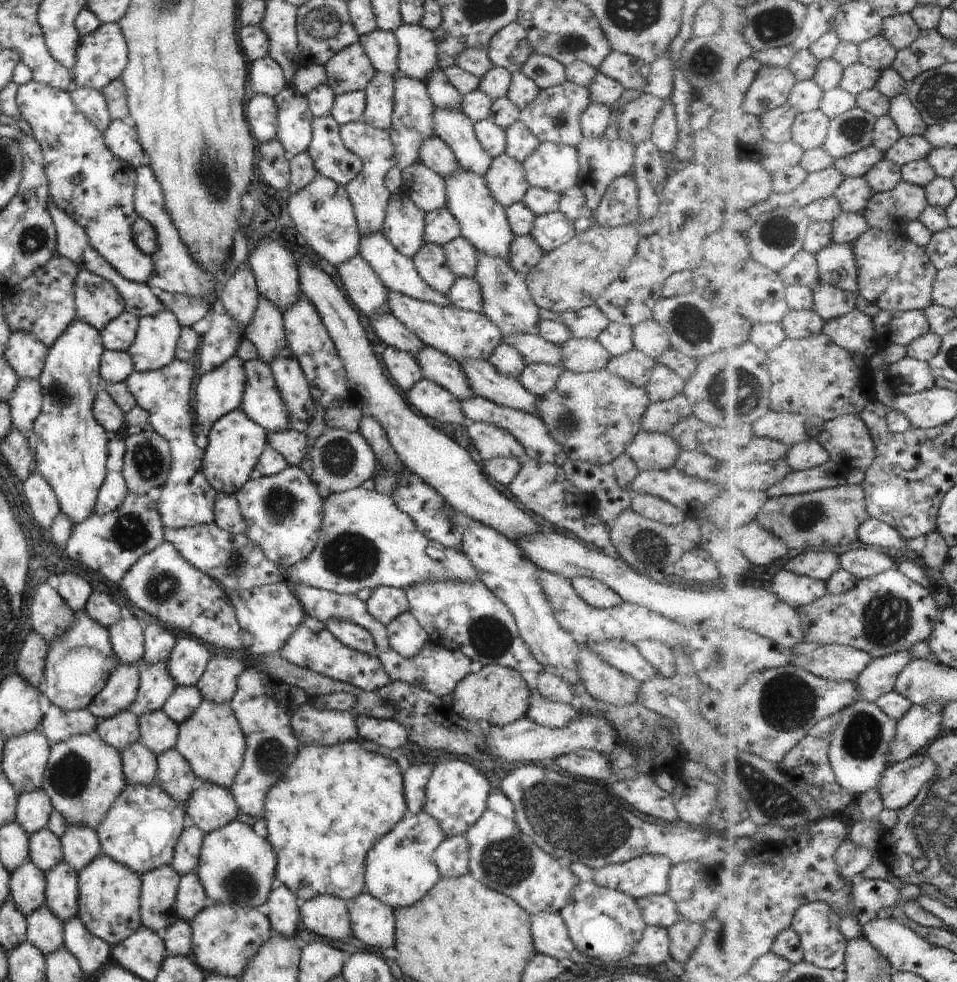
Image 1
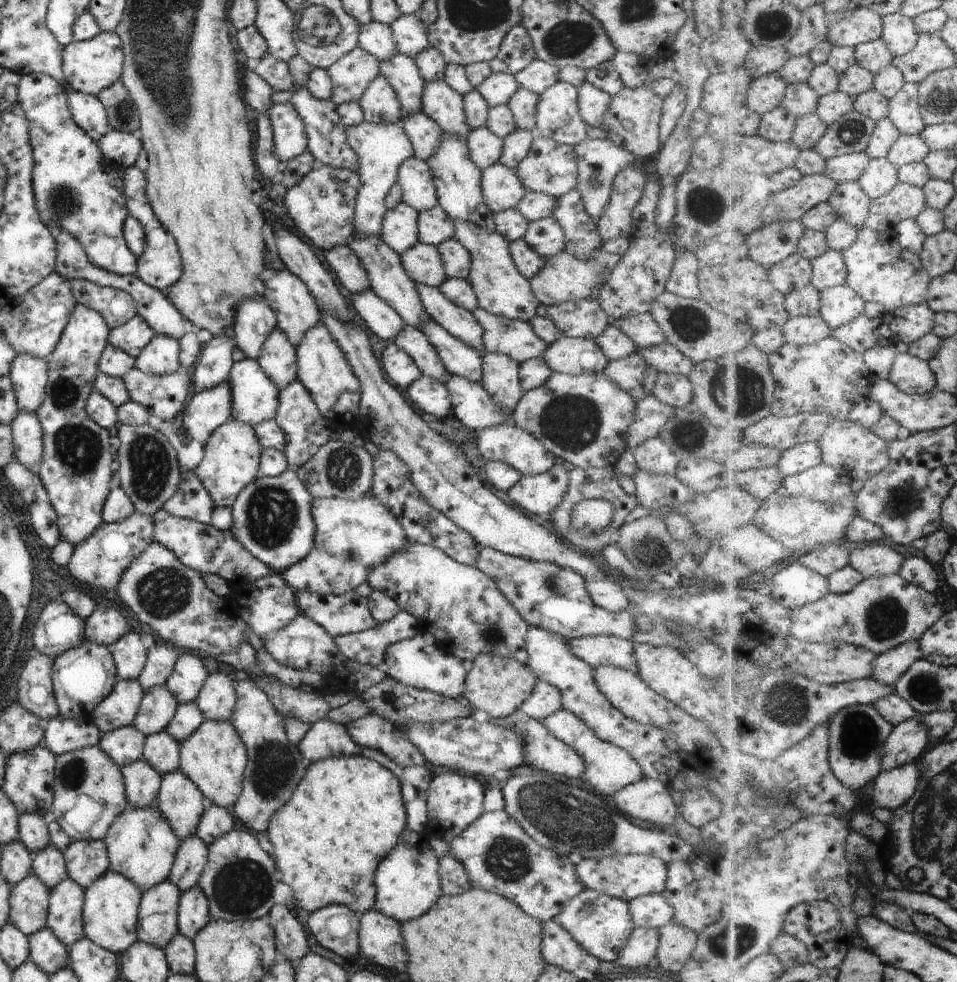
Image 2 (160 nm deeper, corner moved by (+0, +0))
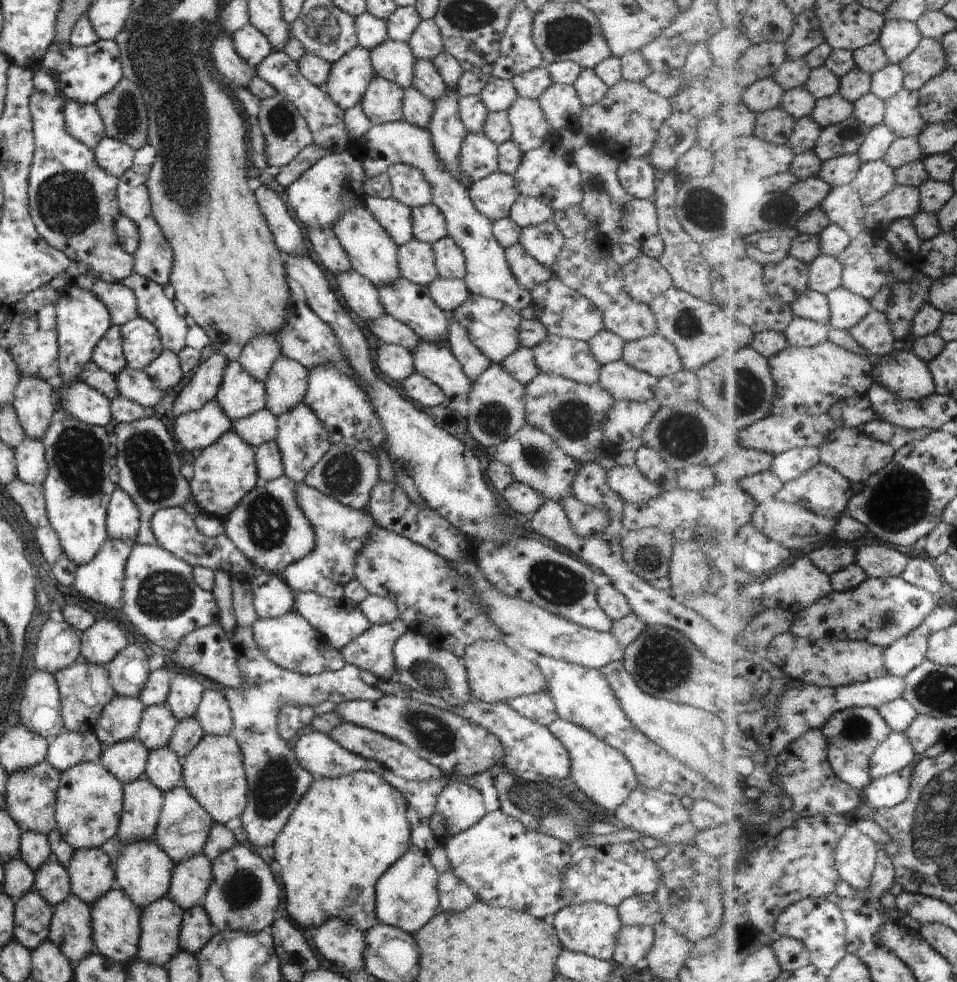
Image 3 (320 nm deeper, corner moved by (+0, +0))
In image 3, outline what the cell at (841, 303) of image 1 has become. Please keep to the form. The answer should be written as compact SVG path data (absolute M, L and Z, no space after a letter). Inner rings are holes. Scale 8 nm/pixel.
M843 286L828 294L832 319L830 326L836 329L850 331L870 314L870 300L851 292Z

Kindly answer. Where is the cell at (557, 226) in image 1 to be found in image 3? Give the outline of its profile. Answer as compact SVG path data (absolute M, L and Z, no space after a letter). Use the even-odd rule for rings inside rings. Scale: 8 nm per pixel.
M549 220L523 227L517 243L533 260L550 268L557 258L563 241L564 238L557 226Z

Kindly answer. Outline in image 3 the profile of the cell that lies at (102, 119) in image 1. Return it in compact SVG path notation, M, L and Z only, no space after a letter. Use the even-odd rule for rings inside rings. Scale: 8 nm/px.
M65 100L63 118L66 133L88 149L95 148L106 136L101 117L93 105Z

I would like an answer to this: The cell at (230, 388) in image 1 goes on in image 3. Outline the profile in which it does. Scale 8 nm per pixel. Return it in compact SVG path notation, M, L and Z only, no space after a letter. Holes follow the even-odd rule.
M213 400L200 409L175 418L173 436L178 449L184 455L193 450L211 446L223 433L231 428L231 421Z

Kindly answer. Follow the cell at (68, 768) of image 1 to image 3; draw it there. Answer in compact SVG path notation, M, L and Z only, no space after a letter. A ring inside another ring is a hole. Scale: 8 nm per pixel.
M82 762L59 775L54 800L54 819L61 838L74 850L100 848L114 834L122 813L121 783L99 762Z

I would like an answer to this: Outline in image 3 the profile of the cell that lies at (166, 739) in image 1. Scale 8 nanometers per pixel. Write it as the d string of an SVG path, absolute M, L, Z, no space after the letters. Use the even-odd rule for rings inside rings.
M166 746L148 751L144 764L146 779L162 794L181 785L181 758Z

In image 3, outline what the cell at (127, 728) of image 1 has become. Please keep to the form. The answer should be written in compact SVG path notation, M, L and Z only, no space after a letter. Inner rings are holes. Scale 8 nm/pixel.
M135 738L104 747L97 762L121 784L130 783L144 773L147 750Z

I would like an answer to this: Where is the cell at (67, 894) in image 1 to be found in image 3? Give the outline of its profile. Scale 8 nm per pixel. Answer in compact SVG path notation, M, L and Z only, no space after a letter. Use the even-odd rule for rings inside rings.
M70 895L51 909L47 940L62 952L71 966L75 966L89 953L95 952L89 906Z

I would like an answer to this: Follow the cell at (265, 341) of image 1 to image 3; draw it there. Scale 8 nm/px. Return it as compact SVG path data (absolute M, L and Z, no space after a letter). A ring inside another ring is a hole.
M277 357L264 380L264 407L276 418L302 402L308 370L294 360Z

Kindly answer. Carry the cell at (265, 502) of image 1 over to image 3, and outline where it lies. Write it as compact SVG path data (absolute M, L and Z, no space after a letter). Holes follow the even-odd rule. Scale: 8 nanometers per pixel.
M285 475L272 481L267 481L262 487L251 489L237 506L223 520L224 535L233 543L243 556L265 573L278 575L287 566L307 556L315 546L313 529L303 513L295 504L294 482Z

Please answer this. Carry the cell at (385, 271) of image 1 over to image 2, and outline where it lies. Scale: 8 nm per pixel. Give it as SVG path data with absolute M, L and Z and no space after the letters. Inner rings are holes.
M413 283L422 309L445 332L472 348L481 358L486 353L482 343L482 330L473 315L443 296L438 288Z

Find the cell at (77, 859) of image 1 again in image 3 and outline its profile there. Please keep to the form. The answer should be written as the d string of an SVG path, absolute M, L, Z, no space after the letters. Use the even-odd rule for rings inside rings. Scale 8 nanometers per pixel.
M101 848L74 851L64 869L68 876L68 883L71 884L70 894L75 895L87 906L91 906L100 896L115 887L114 864Z

